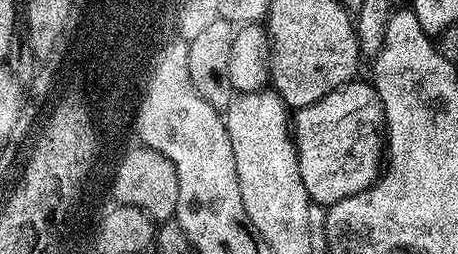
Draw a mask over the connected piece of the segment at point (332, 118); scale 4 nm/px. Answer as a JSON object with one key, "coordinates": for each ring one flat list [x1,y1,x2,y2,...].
{"coordinates":[[353,82,338,86,326,98,314,102,305,108,297,108,294,112,294,143,296,157,300,163,302,182,308,191,309,201,316,206,337,204,342,198,350,198,350,194,358,194,366,190,376,181,382,171,382,137,384,130,384,111,376,89,371,83]]}

